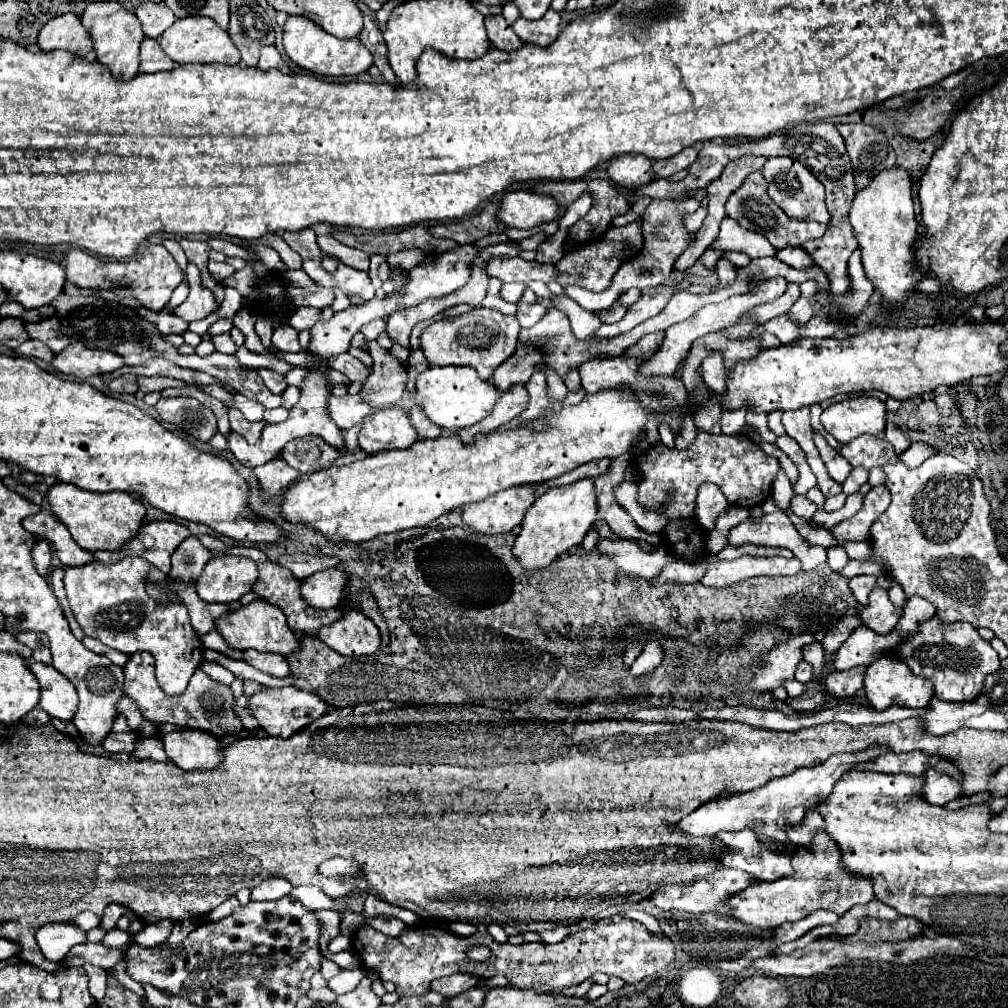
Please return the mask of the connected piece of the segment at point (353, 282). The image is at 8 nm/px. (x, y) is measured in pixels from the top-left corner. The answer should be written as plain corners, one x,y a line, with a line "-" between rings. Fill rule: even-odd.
340,263
332,277
336,279
336,283
338,283
338,287
342,289
344,295
358,295
362,299
374,297
374,287
370,283
368,273
364,273
364,271
356,271
356,269

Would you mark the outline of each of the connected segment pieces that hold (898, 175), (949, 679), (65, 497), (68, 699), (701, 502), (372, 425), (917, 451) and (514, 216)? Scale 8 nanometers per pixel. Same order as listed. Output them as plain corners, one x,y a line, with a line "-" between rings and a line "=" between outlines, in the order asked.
892,167
880,171
870,183
860,189
852,201
850,223
854,227
858,245
862,249
862,263
866,275
874,287
886,297
890,307
902,307
906,297
914,291
914,285
924,279
924,273
916,267
912,241
920,235
912,203
912,179
906,169
=
930,619
892,655
906,661
914,675
930,679
934,683
934,695
942,701
974,701
986,677
1000,669
990,641
984,641
970,623
952,623
952,627
946,627
938,619
=
62,481
50,487
48,501
50,501
52,513
70,529
74,541
90,553
122,551
124,545
138,535
144,523
144,515
146,515
144,505
132,499
128,493
122,493
122,491
94,493
94,491
86,491
86,489
80,489
=
34,663
30,665
32,673
36,675
42,695
40,695
40,707
56,719
72,721
78,711
78,695
74,691
74,685
58,673
52,665
=
702,483
698,487
698,495
696,495
696,521
698,525
710,533
714,529
714,521
720,513
724,513
728,507
726,497
722,495
722,491
714,485
714,483
=
398,407
374,409
364,421
358,435
364,453
374,455
384,449
406,449
418,439
406,411
=
912,443
910,449
900,455
900,461
906,463
906,467
914,469
914,467
922,465
928,457
932,457
936,453
938,453
938,449
932,447
932,445
928,445
928,443
=
512,191
502,197
498,219
508,227
534,229
544,223
556,221
560,205
550,195
534,191

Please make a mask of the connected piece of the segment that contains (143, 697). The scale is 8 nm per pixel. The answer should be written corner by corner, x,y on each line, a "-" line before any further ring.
134,653
132,659
124,667
124,675
126,675
124,695
132,697
140,705
140,711
148,721
154,721
158,725
172,723
172,725
180,725
180,727
192,727
192,729
212,733
216,737
234,735
236,699
234,699
228,685
212,681
202,669
198,669
192,675
188,689
184,691
182,697
180,695
178,697
166,697
166,693
158,687
156,675
154,675
154,659
150,659
148,653

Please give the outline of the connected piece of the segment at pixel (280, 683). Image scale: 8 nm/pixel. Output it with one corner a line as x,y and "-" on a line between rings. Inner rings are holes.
206,651
204,653
204,659
208,661
216,661
220,665
224,665
226,669
230,669
236,677
240,679
252,679
256,683
262,683
262,685
268,685
268,687
284,687
284,685
296,685
296,677
284,677
284,679
278,679
278,677
272,677
268,673
262,673
258,669
252,669
248,663
244,661
234,661
222,653
216,653
216,651

